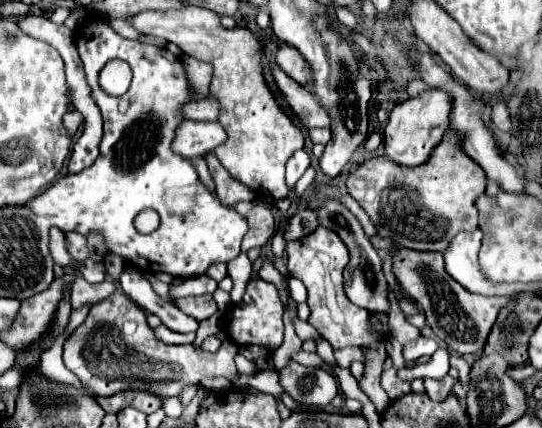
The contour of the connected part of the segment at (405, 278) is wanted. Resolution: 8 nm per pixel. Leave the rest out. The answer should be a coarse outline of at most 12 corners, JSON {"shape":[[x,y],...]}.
{"shape":[[392,251],[392,273],[428,327],[480,355],[516,297],[468,293],[442,253]]}

